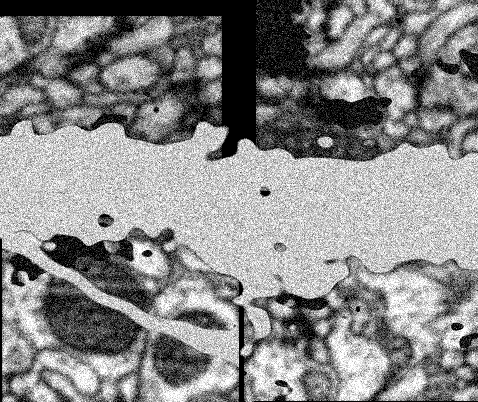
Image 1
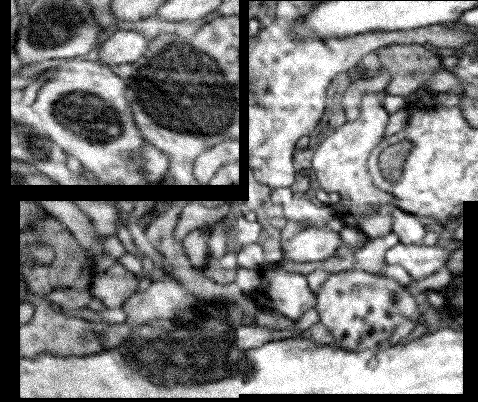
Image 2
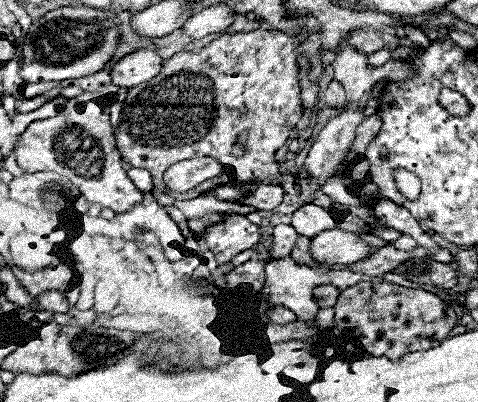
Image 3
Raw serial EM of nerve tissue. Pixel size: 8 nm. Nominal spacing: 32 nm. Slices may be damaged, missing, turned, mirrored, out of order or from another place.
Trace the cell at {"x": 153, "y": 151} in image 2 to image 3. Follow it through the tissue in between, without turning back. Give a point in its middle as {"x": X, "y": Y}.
{"x": 143, "y": 178}

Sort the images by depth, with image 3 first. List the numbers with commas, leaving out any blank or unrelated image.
3, 1, 2

